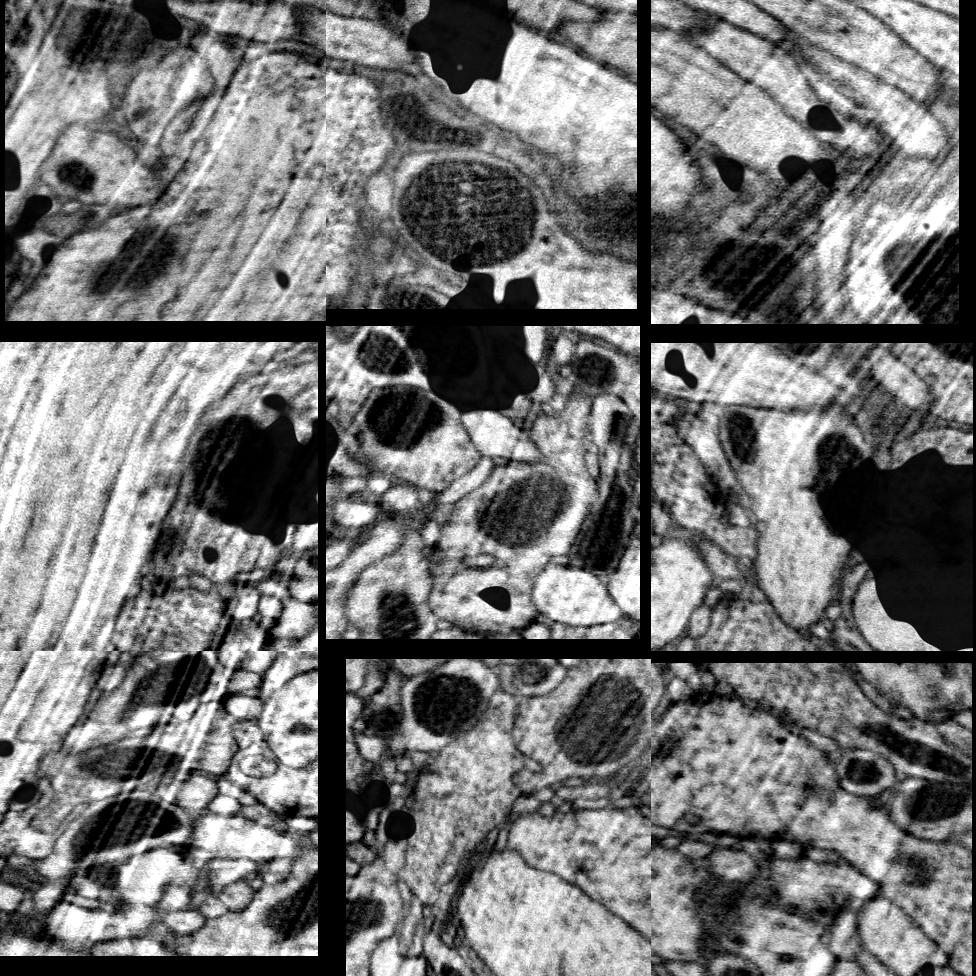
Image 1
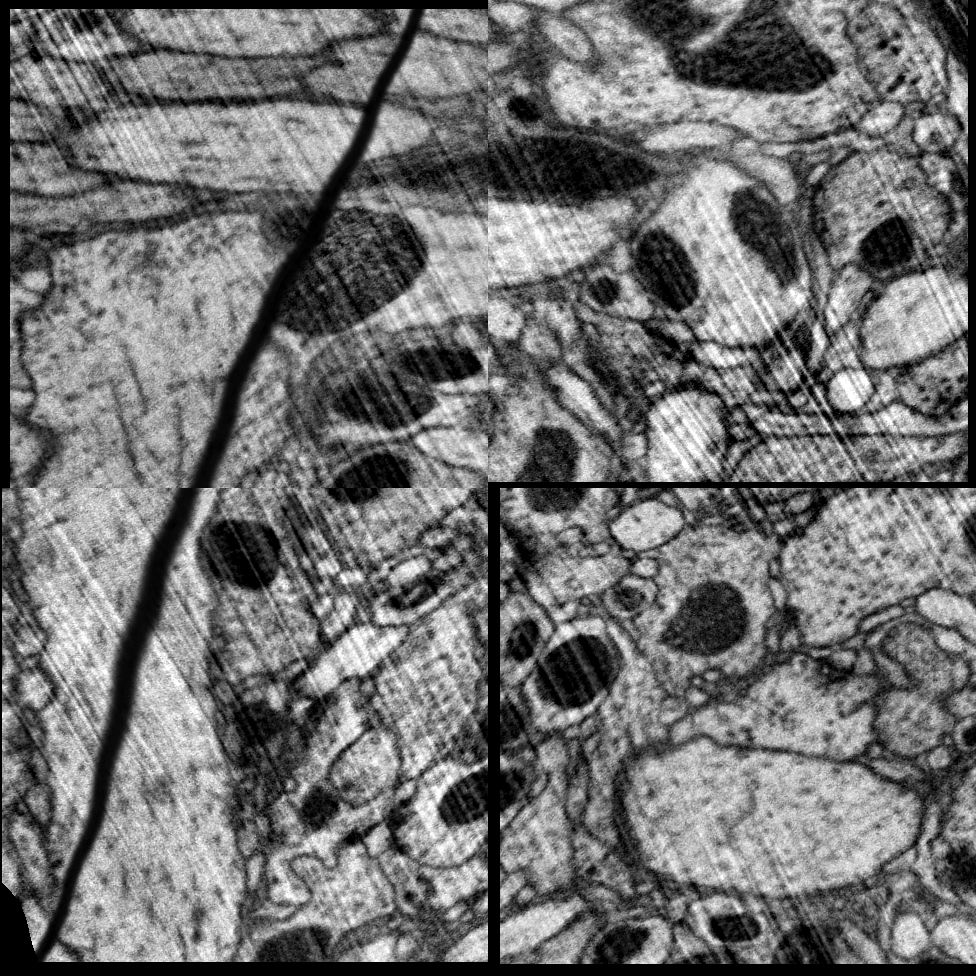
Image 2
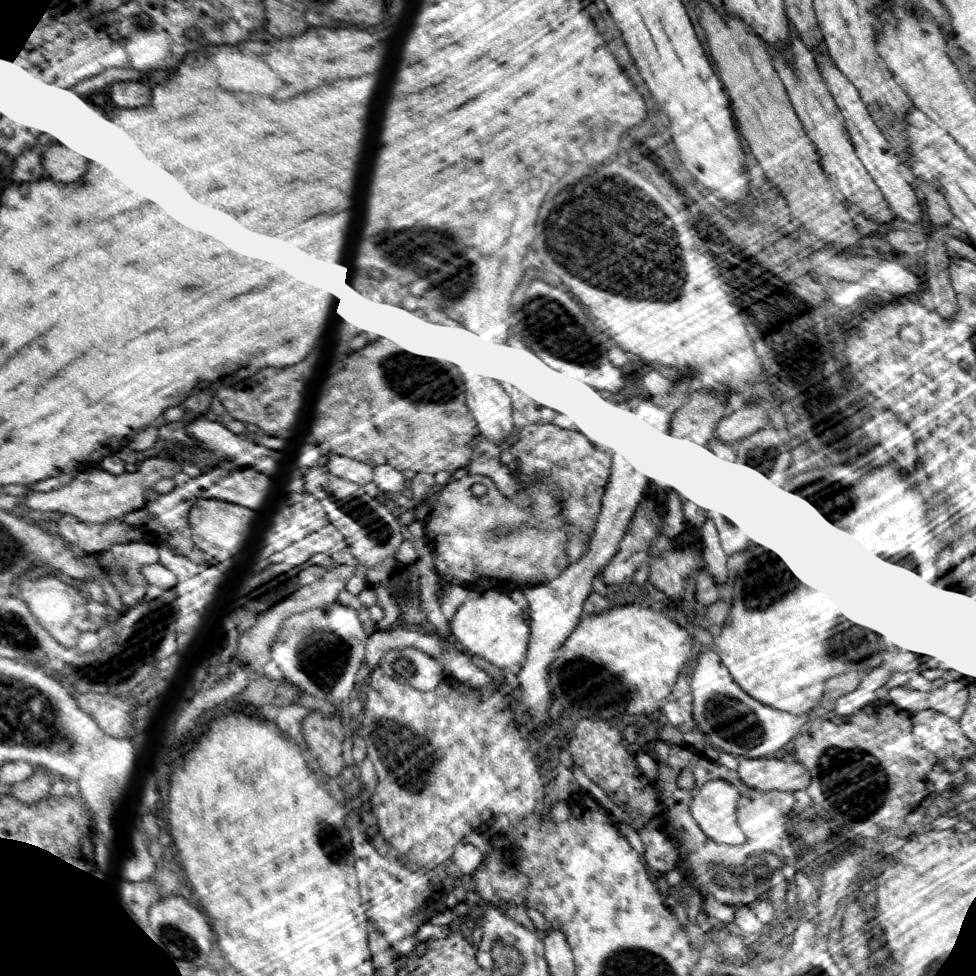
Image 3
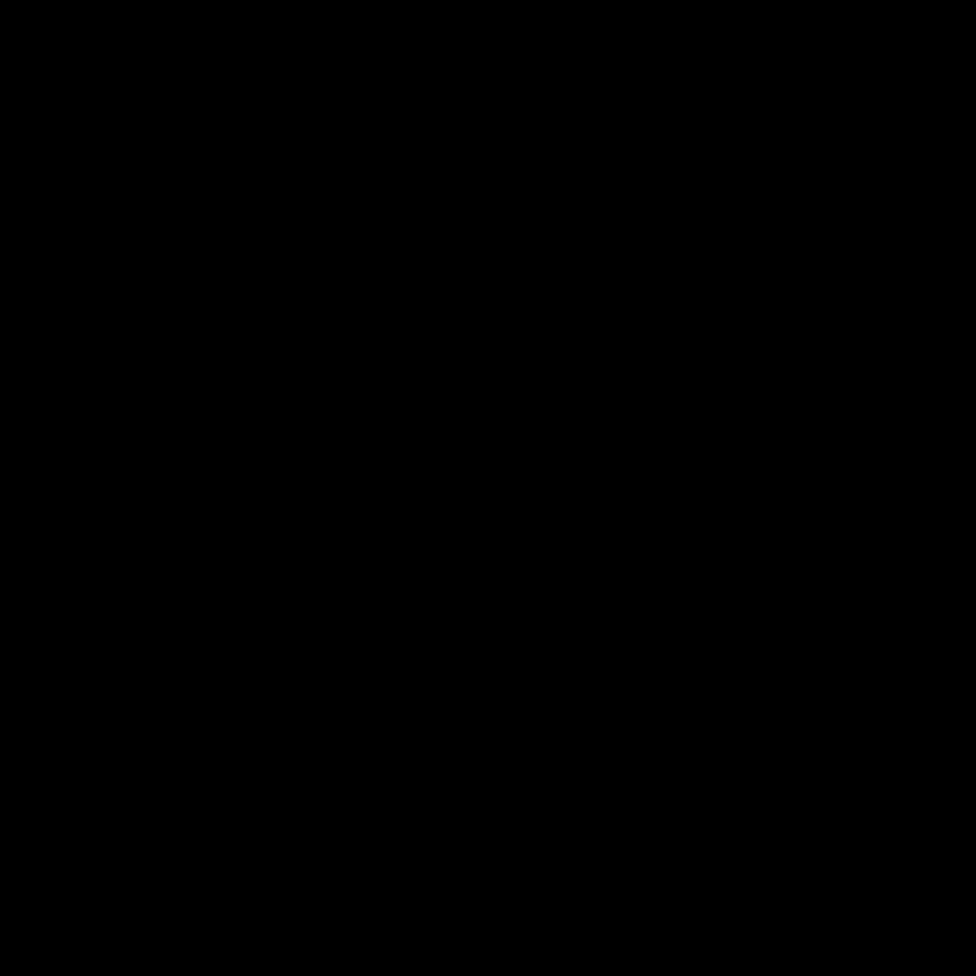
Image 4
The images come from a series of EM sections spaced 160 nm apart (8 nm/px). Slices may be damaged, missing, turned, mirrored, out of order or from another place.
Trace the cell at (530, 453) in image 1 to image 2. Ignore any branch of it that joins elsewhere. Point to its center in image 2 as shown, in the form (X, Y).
(480, 452)

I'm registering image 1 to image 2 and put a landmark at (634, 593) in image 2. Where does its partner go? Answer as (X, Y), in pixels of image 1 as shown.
(551, 668)

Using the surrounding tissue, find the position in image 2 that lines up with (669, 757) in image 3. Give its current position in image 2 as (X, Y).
(786, 417)

